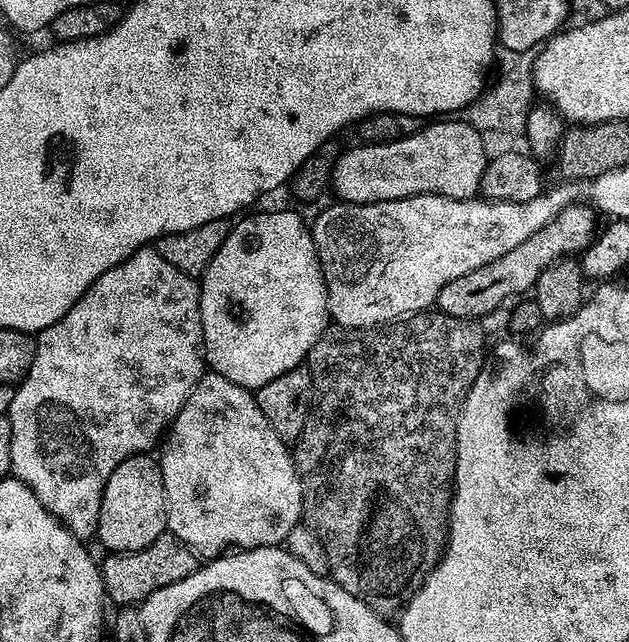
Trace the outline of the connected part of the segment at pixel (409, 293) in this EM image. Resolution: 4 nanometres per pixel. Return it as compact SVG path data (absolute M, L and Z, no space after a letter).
M556 188L549 196L541 194L530 202L455 200L445 196L411 196L373 204L335 202L322 209L310 224L320 269L324 271L329 317L341 328L374 328L431 309L442 294L442 286L478 270L478 266L486 266L486 262L494 262L494 258L502 258L506 250L526 242L530 234L553 220L573 200L570 189Z

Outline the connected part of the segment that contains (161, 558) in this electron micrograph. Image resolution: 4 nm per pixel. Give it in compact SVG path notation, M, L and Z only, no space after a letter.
M165 534L150 542L137 552L117 552L105 555L103 564L99 565L100 577L104 583L104 594L116 606L140 606L144 599L154 590L162 590L162 586L170 586L174 582L182 582L182 578L190 578L198 567L197 553L174 535Z

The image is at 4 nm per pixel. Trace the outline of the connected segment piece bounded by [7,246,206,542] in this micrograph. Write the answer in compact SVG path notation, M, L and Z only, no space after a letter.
M155 247L139 248L130 258L126 258L114 270L106 270L90 287L78 302L54 326L46 326L35 333L36 353L34 366L20 381L14 394L14 402L10 402L8 421L10 422L10 462L12 463L11 475L21 480L36 496L38 502L48 513L55 516L73 536L81 541L88 542L96 536L98 514L102 506L102 494L106 490L106 482L110 482L110 474L126 462L126 458L148 454L152 447L161 443L162 437L167 433L172 419L182 410L186 398L194 390L194 386L205 375L204 363L204 335L202 334L202 314L200 313L200 285L195 279L182 270L170 266L162 254L158 254Z

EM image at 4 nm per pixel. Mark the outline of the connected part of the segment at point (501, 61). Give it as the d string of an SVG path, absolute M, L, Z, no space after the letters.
M497 47L494 53L494 80L496 85L481 92L478 99L461 108L459 119L465 120L481 134L501 132L504 136L517 136L523 133L530 110L534 106L534 85L532 71L536 65L536 52L533 50L506 50Z

